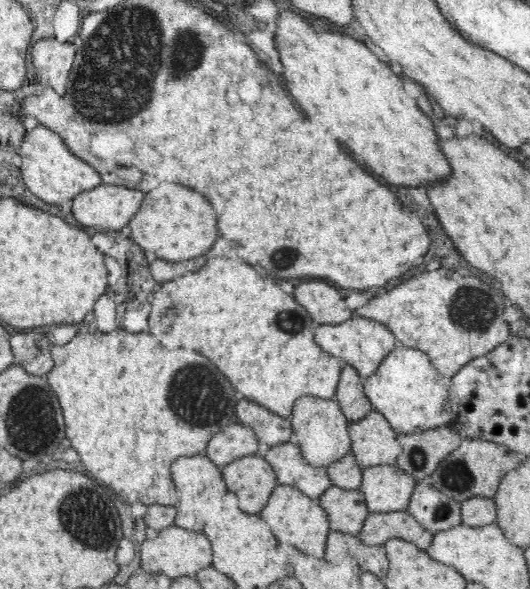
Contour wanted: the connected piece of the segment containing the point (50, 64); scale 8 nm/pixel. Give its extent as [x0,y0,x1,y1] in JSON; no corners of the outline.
[31,37,75,95]

